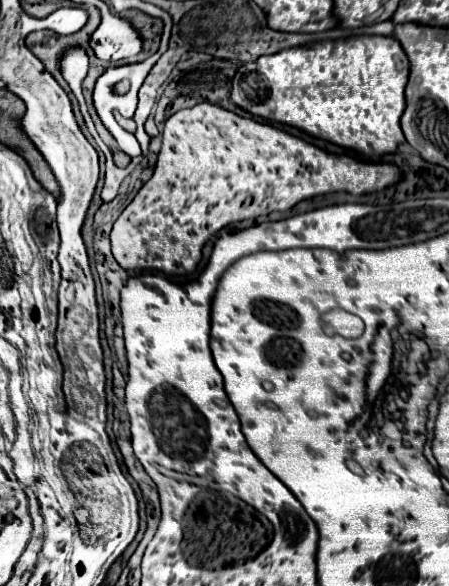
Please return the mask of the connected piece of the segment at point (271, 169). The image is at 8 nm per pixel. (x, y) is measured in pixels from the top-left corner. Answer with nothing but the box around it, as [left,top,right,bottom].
[111,103,405,277]

